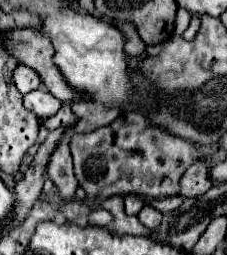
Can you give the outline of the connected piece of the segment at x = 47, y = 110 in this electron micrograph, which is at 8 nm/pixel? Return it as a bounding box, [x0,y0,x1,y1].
[24,89,62,119]

